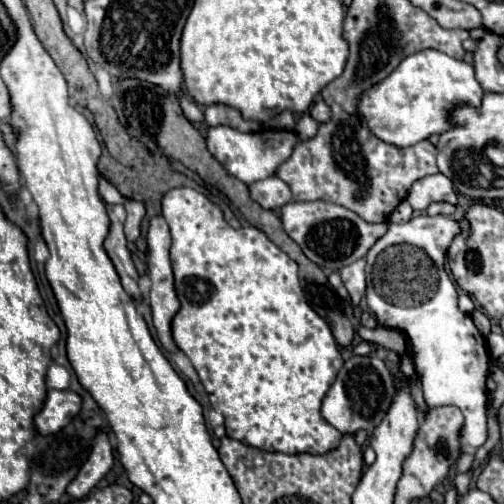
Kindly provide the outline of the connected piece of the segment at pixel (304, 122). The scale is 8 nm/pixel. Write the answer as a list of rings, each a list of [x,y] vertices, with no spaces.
[[[305,113],[305,115],[297,121],[295,133],[297,133],[297,137],[299,137],[301,141],[313,139],[313,137],[315,137],[315,131],[317,131],[317,125],[319,125],[319,123],[317,123],[309,113]]]

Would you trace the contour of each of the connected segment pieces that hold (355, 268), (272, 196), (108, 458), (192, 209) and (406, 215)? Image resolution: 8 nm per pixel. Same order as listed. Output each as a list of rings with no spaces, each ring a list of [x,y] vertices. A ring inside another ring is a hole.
[[[359,259],[359,261],[343,267],[341,279],[345,283],[345,289],[349,291],[353,305],[359,305],[365,295],[365,259]]]
[[[277,175],[251,183],[249,191],[251,191],[251,199],[255,203],[259,203],[263,209],[275,211],[275,209],[281,209],[283,205],[287,205],[289,201],[293,201],[291,189]]]
[[[101,433],[95,439],[89,459],[85,461],[85,465],[79,469],[77,477],[67,487],[67,495],[71,497],[71,501],[85,499],[91,493],[91,489],[107,475],[111,465],[113,465],[113,447],[111,447],[109,435]]]
[[[177,187],[177,189],[167,191],[161,199],[161,215],[165,217],[165,221],[171,229],[171,239],[173,239],[171,265],[173,265],[173,273],[175,273],[175,289],[177,289],[177,295],[181,301],[181,309],[177,311],[177,315],[173,317],[173,323],[171,323],[173,339],[175,339],[177,347],[195,365],[199,379],[205,387],[205,393],[211,401],[211,407],[225,417],[227,437],[247,443],[251,447],[263,449],[263,451],[279,451],[279,453],[289,453],[289,455],[299,455],[299,453],[323,455],[327,451],[333,451],[341,441],[341,433],[335,431],[335,427],[331,427],[321,417],[321,401],[323,401],[327,389],[331,387],[331,383],[335,381],[335,377],[343,365],[343,357],[337,349],[337,343],[335,343],[335,337],[331,335],[329,325],[305,301],[303,289],[299,285],[297,263],[293,259],[289,259],[287,253],[283,253],[275,243],[271,243],[263,231],[259,231],[255,227],[241,227],[241,229],[229,227],[223,217],[223,211],[215,203],[211,203],[203,193],[197,193],[191,187]]]
[[[407,200],[401,201],[401,203],[395,208],[395,210],[389,216],[389,221],[392,223],[404,223],[409,221],[413,216],[413,209],[409,205]]]

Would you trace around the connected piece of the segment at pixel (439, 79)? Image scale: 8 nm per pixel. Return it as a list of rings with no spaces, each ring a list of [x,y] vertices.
[[[425,49],[405,57],[387,79],[367,89],[359,101],[359,111],[379,139],[397,147],[409,147],[451,129],[453,109],[461,105],[479,107],[481,99],[483,89],[475,79],[473,65],[441,51]]]

